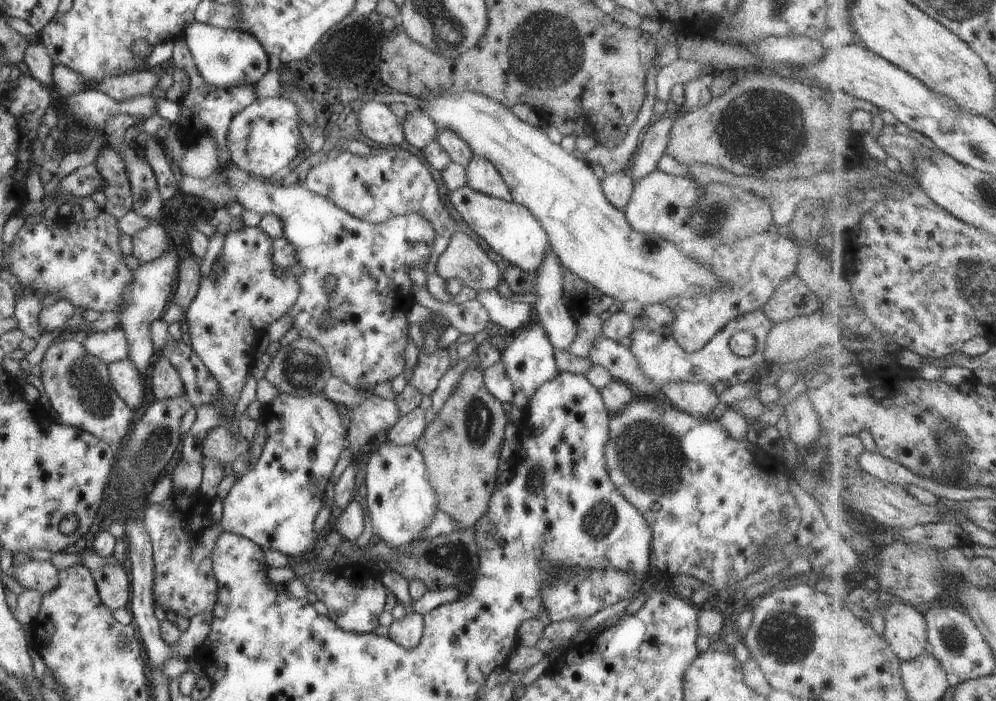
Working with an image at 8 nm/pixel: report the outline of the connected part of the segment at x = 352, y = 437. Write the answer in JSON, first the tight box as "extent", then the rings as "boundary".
{"extent":[345,395,399,458],"boundary":[[[373,395],[355,406],[351,405],[350,407],[345,408],[349,419],[348,429],[346,430],[346,448],[347,452],[355,454],[354,456],[357,456],[357,458],[359,458],[359,453],[361,453],[363,445],[371,441],[373,434],[375,434],[377,430],[383,430],[388,426],[392,426],[392,424],[399,418],[394,400],[388,400]]]}

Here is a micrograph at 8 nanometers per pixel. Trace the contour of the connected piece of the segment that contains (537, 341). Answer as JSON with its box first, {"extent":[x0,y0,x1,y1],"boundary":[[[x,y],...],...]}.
{"extent":[499,320,557,411],"boundary":[[[536,320],[530,322],[524,330],[515,336],[509,346],[500,353],[499,361],[504,366],[505,374],[512,382],[514,393],[510,402],[521,411],[525,410],[537,387],[557,373],[554,348],[543,327]]]}

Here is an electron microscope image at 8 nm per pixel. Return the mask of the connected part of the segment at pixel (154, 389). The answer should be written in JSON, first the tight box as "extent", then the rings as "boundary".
{"extent":[148,355,184,399],"boundary":[[[159,355],[151,370],[148,394],[150,399],[168,399],[184,393],[178,370],[168,361],[167,357]]]}

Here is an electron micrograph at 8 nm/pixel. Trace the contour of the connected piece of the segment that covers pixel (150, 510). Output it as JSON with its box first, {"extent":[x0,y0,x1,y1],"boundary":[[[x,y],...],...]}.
{"extent":[142,488,221,620],"boundary":[[[198,488],[195,492],[175,491],[162,502],[145,504],[142,521],[152,544],[152,561],[154,573],[152,576],[152,599],[154,606],[161,606],[165,612],[170,610],[175,615],[189,620],[197,612],[210,612],[216,603],[217,583],[212,571],[212,551],[218,536],[221,534],[218,522],[213,522],[209,515],[208,499],[201,495]]]}

